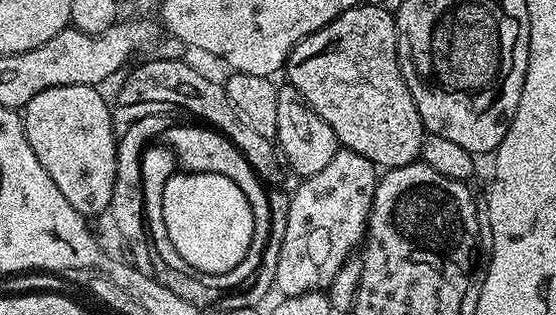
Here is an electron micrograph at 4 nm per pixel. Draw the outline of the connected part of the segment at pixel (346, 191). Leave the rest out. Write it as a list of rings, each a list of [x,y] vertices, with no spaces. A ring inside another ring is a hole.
[[[341,147],[323,171],[300,182],[289,201],[289,214],[283,225],[275,286],[282,298],[328,290],[335,275],[339,275],[339,267],[364,242],[378,180],[378,166],[363,155]]]

